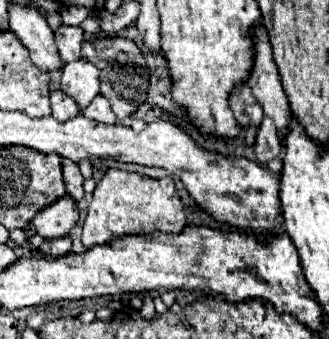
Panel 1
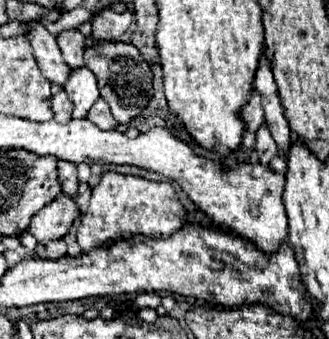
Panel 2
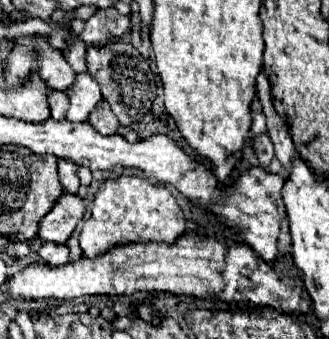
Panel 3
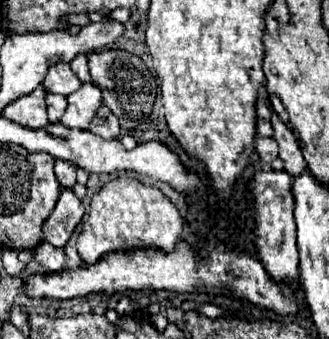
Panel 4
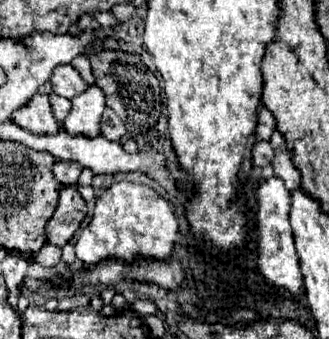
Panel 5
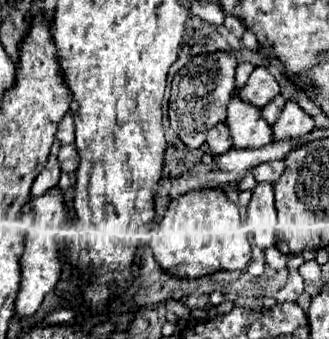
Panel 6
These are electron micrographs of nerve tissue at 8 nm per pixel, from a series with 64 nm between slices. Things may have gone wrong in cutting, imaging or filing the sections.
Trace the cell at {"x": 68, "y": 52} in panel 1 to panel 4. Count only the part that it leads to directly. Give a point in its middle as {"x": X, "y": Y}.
{"x": 80, "y": 66}

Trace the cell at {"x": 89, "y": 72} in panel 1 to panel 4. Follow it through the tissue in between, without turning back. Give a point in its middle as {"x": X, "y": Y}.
{"x": 84, "y": 104}

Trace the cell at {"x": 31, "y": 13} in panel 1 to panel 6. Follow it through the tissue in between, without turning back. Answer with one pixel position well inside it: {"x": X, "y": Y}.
{"x": 261, "y": 87}

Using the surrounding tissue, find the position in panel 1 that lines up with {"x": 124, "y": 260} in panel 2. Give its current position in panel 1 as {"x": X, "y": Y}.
{"x": 125, "y": 261}

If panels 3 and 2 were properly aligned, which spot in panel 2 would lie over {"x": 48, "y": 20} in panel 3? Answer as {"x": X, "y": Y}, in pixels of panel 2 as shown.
{"x": 51, "y": 21}

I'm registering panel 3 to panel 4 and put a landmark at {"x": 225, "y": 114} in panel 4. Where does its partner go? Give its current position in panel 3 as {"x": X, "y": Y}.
{"x": 227, "y": 117}

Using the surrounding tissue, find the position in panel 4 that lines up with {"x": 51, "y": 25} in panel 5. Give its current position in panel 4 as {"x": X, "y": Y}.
{"x": 56, "y": 28}

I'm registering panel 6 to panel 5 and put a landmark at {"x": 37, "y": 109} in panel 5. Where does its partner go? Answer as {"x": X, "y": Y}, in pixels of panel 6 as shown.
{"x": 298, "y": 107}

